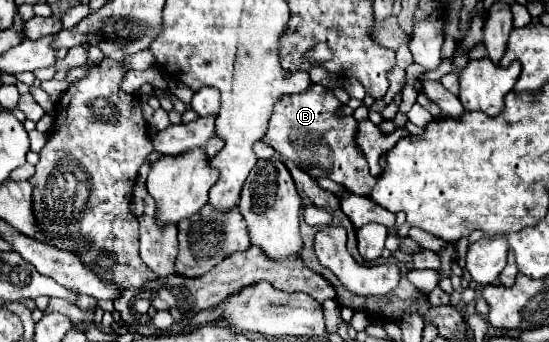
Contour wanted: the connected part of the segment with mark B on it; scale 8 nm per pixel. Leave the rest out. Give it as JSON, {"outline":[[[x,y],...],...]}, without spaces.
{"outline":[[[312,84],[302,94],[292,94],[280,98],[274,106],[274,114],[270,118],[270,128],[262,142],[272,146],[278,154],[292,160],[298,168],[302,168],[310,176],[326,176],[348,190],[360,196],[366,196],[366,186],[374,186],[374,178],[368,172],[366,160],[362,152],[354,146],[354,126],[356,120],[352,116],[338,118],[336,108],[340,102],[334,98],[332,90]]]}

